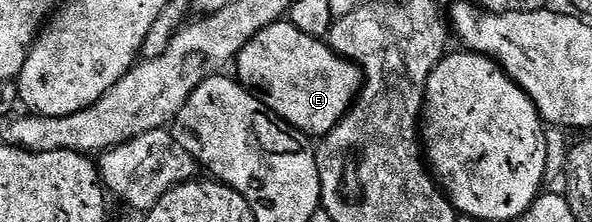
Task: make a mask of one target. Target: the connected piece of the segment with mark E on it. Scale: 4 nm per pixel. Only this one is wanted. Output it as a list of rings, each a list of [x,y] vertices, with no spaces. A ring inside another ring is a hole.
[[[278,22],[260,29],[238,53],[235,59],[236,66],[235,76],[241,85],[260,96],[270,112],[274,112],[292,128],[296,128],[309,138],[324,138],[329,135],[356,100],[363,83],[361,70],[352,60],[338,56],[324,39],[303,34],[303,30],[288,22]]]

